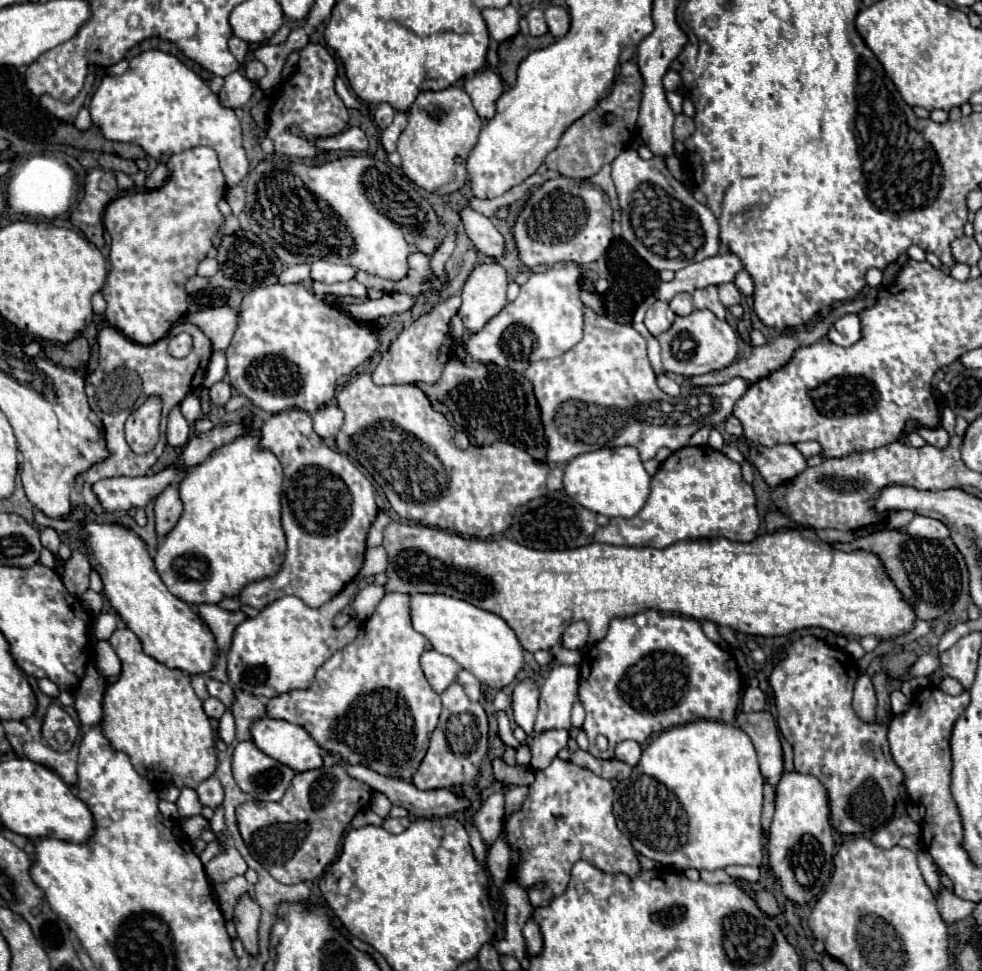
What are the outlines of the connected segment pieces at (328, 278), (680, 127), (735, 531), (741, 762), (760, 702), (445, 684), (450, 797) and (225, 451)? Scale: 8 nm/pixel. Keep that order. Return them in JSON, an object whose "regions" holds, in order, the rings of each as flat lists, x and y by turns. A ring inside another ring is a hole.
{"regions":[[[325,260,313,262,311,264,311,278,325,282,325,284,337,284,337,282,345,282,355,278,357,270,353,266,345,266,345,264,331,264]],[[685,114,675,116,675,126,673,126,673,136,675,140,687,140,691,134,695,132,695,122,691,118,687,118]],[[685,446,673,452,651,480,651,494,643,510,633,518,611,518,611,522,595,532,595,542,613,546,649,546,667,548,687,538,713,538,723,536,733,542,751,542,759,530,759,516,755,508,755,494,741,478,741,466,729,460,723,452,711,446]],[[696,720,653,738,631,776,615,786,613,812,633,848,677,870,763,864,763,776,751,738,737,726]],[[747,688,743,694,743,712,759,712,765,710,765,694,761,692,761,688]],[[427,650,421,656,421,668,423,668,425,678,431,684,433,692,437,692,437,694,447,690,455,682,457,672,461,670,461,666,457,662,453,662,453,658,443,656,435,650]],[[339,760,339,762,341,762,341,766,345,766,349,770,349,774,353,774,353,778,369,784,375,792,385,794,391,800,391,804,397,804,397,806,405,808,411,814,411,818,443,818,443,816,451,816,451,814,461,814,461,812,471,808,471,800,467,800,465,796,459,796,451,790,421,792,411,782,405,782,401,778,385,778,385,776,369,770,367,766,349,766,349,762,345,762,345,760]],[[249,412,247,416,243,416,241,424,245,426,245,432,239,438,235,438,229,444,223,444,223,446,215,448,201,464,197,464,193,470,189,470,185,474,185,478,179,482,179,498,183,502,183,512,181,512,181,518,179,518,177,526,163,538,163,542,157,548,155,568,157,568,159,576,161,576,161,580,165,582,165,586,169,588,171,594,175,594,177,598,181,598,187,604,203,604,203,602,205,604,217,604,223,598,235,598,249,582,261,580,265,576,273,576,279,570,279,566,281,566,281,562,285,558,287,542,285,542,285,534,283,534,283,528,281,528,281,484,283,484,283,468,281,468,279,458,271,450,259,446,261,432,255,426,255,414]]]}

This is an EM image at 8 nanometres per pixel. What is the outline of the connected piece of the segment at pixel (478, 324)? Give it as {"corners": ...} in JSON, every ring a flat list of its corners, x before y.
{"corners":[[499,264,477,266,463,286,459,318,469,334,477,334,507,304,507,272]]}

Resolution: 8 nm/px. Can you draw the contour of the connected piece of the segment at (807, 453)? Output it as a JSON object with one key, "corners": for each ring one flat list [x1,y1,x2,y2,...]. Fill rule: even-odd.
{"corners":[[797,442,795,448,797,448,805,458,811,458,811,456,821,454,821,446,819,446,817,442]]}

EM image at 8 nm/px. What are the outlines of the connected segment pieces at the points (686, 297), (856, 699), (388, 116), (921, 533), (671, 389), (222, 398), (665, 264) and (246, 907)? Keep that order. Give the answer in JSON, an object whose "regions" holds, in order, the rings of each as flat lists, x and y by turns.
{"regions":[[[687,292,675,294,675,298,669,302,669,306,671,306,671,310,673,310,677,316,689,316,689,314,695,310,693,298,691,298,691,294,687,294]],[[861,674,855,686,855,694,853,694,853,708,857,712,857,716,863,722,875,722,875,708,877,708,877,700,875,700,875,688,873,682,867,674]],[[379,104,379,106,375,108,373,120,375,120,375,124,377,124,381,130,385,130,385,128,393,122,393,116,395,116,395,108,393,108,391,104]],[[915,516,909,522,909,526,903,528,903,532,911,536,919,536,919,538,929,538,929,540,945,540,951,534,943,522,927,518,927,516]],[[665,372,657,374,657,386,659,386,665,394,669,394,669,396,679,396,679,384,677,384,675,380,671,380]],[[221,380,221,382,213,384,213,386,209,388,209,396,211,396,211,402,213,402,213,404,223,406,223,404,229,400,229,396,231,396,231,386,229,386,229,382,227,382,227,380]],[[633,148,625,150,613,160,611,176,623,208,623,238,651,268,677,272,679,268,717,254,717,218,707,206,699,204,679,180,671,176,661,158,641,160]],[[249,892,241,894,239,902,235,904,235,926,237,926,237,936,241,938,243,946,247,952,255,954,257,952,257,922,259,922,259,906,257,902,249,896]]]}

